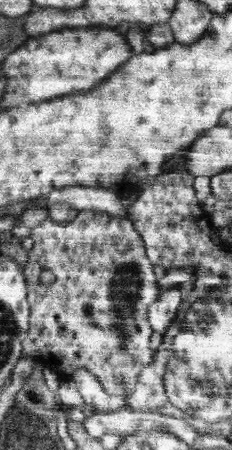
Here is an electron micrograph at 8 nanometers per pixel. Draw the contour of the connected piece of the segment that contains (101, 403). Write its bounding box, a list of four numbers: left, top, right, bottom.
[70,368,121,413]

